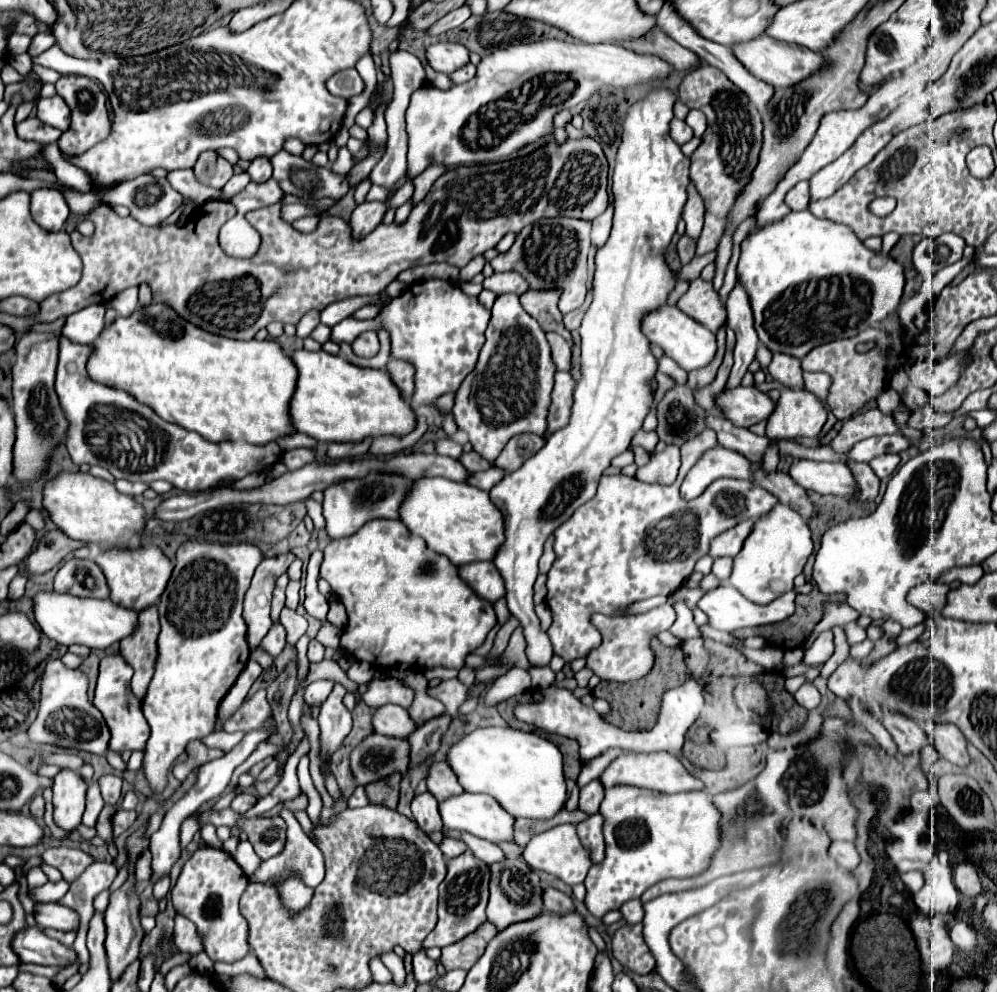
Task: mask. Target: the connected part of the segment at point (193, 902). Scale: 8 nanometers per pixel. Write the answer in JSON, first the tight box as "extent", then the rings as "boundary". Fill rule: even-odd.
{"extent":[171,846,251,962],"boundary":[[[203,846],[185,862],[171,890],[175,910],[195,922],[199,934],[203,934],[203,950],[213,962],[237,962],[251,950],[247,942],[247,918],[239,910],[239,898],[247,886],[249,880],[227,852]]]}

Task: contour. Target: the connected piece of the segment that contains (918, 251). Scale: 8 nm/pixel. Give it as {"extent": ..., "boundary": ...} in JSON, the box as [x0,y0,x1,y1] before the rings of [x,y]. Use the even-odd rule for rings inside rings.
{"extent":[913,232,965,274],"boundary":[[[953,232],[941,234],[939,238],[923,238],[913,250],[913,266],[919,274],[935,274],[937,270],[961,260],[965,240]]]}

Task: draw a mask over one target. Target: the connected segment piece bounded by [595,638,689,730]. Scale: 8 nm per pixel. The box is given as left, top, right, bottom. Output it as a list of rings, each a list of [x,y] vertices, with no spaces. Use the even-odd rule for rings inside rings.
[[[657,638],[651,641],[651,648],[655,650],[655,666],[651,670],[651,674],[647,674],[645,678],[637,680],[637,682],[627,682],[627,684],[617,684],[617,682],[599,682],[595,696],[601,696],[603,700],[607,700],[613,708],[613,712],[607,716],[609,722],[613,722],[615,726],[621,726],[623,730],[649,730],[651,726],[655,726],[655,720],[659,718],[659,706],[661,706],[661,698],[667,690],[683,684],[687,680],[687,666],[685,666],[685,658],[683,658],[683,650],[679,646],[663,646]]]

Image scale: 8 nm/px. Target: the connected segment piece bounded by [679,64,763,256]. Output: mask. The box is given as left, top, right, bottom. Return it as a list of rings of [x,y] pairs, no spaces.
[[[705,64],[691,70],[679,86],[679,100],[689,108],[701,110],[709,124],[701,146],[691,154],[691,180],[705,202],[705,226],[695,252],[703,256],[719,246],[719,238],[723,238],[723,230],[727,230],[727,218],[743,188],[751,182],[763,146],[763,122],[749,98],[729,82],[721,70],[715,70],[715,66]]]

